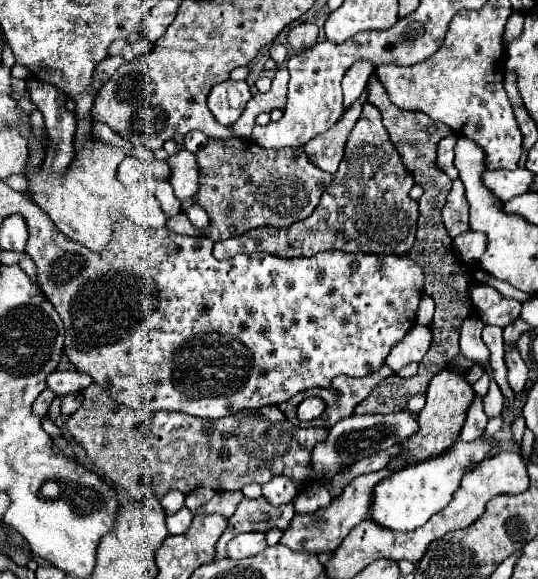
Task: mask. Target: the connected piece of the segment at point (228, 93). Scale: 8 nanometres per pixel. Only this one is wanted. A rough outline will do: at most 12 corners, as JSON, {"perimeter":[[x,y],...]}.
{"perimeter":[[246,81],[212,87],[208,109],[220,125],[240,119],[250,97]]}

